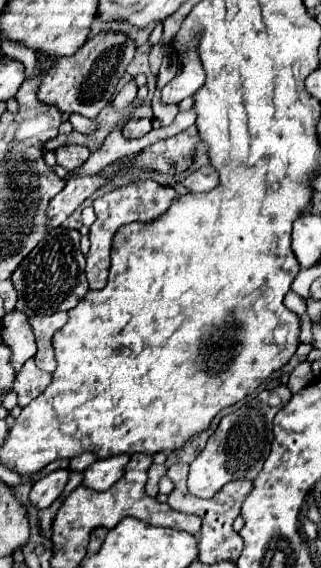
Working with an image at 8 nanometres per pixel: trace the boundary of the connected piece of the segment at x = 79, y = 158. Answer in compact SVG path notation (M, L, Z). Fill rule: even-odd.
M68 145L68 147L60 147L54 151L58 157L58 165L62 165L64 169L78 169L84 165L84 161L90 157L90 149L88 147L80 147L80 145Z

